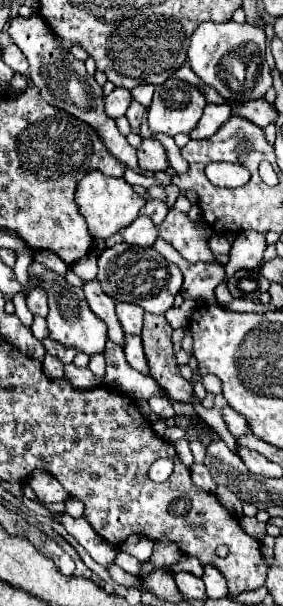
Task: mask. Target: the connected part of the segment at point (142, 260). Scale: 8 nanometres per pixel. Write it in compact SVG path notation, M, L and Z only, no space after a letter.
M121 242L121 244L115 244L113 248L105 250L99 256L97 280L99 280L101 288L105 290L105 294L109 294L113 300L135 302L137 306L141 306L147 312L165 314L173 306L173 300L181 290L183 274L175 264L167 262L157 250L129 246L125 242Z

